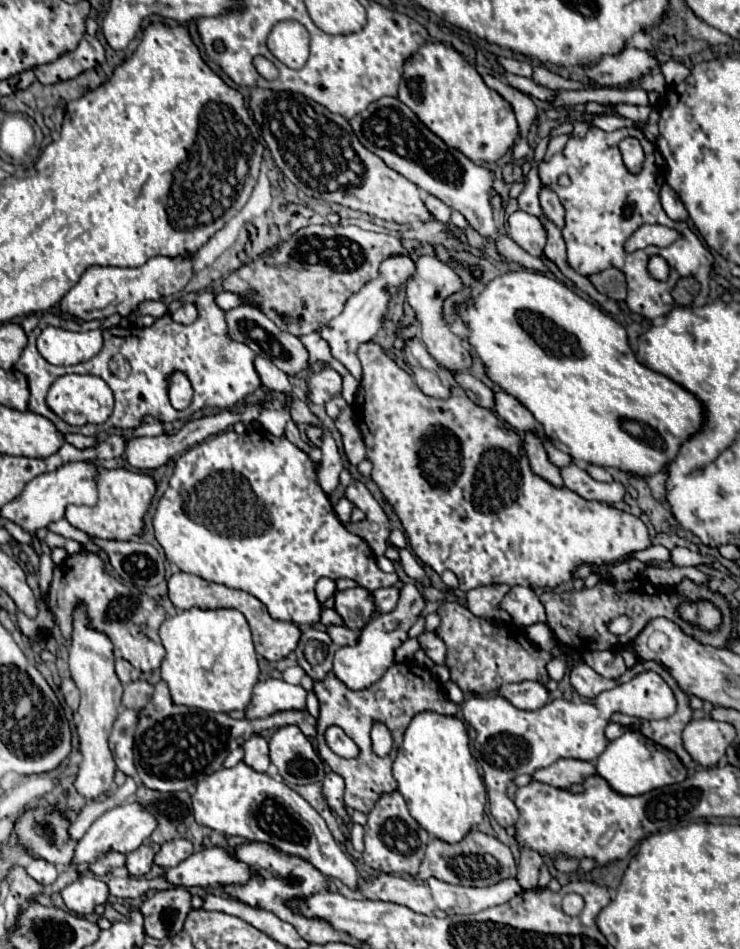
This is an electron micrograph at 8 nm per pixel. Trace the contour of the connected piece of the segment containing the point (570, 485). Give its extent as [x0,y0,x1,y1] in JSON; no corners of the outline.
[560,464,624,504]

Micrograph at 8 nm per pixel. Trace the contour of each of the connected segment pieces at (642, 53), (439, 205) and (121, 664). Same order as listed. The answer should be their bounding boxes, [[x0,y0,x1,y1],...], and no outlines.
[[584,48,658,86],[424,196,450,222],[116,660,140,684]]

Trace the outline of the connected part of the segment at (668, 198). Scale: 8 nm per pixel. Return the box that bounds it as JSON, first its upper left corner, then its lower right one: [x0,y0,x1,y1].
[660,184,688,220]

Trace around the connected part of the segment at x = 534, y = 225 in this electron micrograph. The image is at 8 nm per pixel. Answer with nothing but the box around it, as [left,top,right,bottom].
[508,210,546,256]

